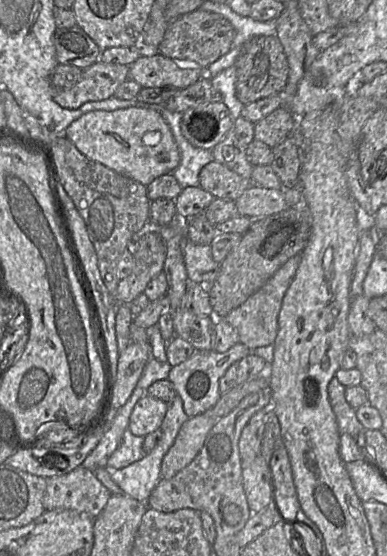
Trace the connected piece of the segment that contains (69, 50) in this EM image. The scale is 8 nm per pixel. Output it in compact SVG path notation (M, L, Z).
M79 26L57 28L54 34L58 63L86 69L99 61L101 49Z

